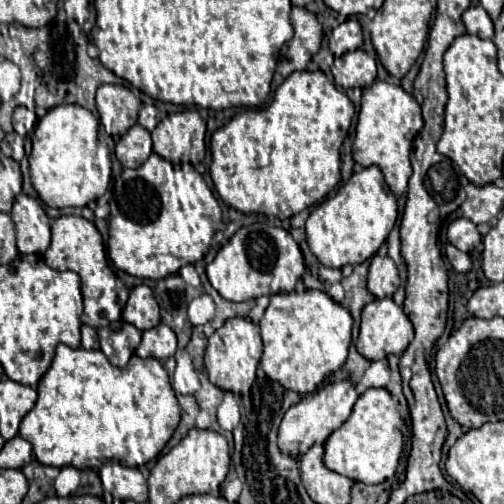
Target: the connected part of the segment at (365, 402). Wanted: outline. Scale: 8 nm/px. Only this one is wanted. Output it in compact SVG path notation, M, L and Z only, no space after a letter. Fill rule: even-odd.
M367 389L359 395L351 417L335 429L325 441L325 465L345 475L353 481L361 481L365 485L375 485L391 479L399 465L399 457L403 451L403 435L401 435L401 413L399 403L391 397L387 389Z

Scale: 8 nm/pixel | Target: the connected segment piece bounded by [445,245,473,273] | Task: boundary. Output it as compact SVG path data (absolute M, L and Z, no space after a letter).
M447 245L445 255L447 255L447 259L451 261L453 269L455 269L455 271L459 271L459 273L469 271L469 269L473 267L473 263L471 263L469 255L467 255L467 253L463 253L463 251L459 251L459 249L457 249L457 247L453 247L453 245Z

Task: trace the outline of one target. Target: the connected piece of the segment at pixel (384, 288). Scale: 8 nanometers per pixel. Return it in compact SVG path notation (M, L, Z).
M375 255L369 267L369 279L367 279L369 291L377 297L391 297L399 287L399 273L389 255Z

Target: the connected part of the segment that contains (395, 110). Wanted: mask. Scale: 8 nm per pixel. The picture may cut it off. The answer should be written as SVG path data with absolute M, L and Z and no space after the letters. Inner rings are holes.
M375 81L371 87L363 89L361 111L357 119L357 135L353 143L353 159L361 167L377 165L389 189L399 197L407 193L407 181L411 177L411 143L415 135L423 127L421 107L413 95L409 95L401 85L393 85L387 81Z

